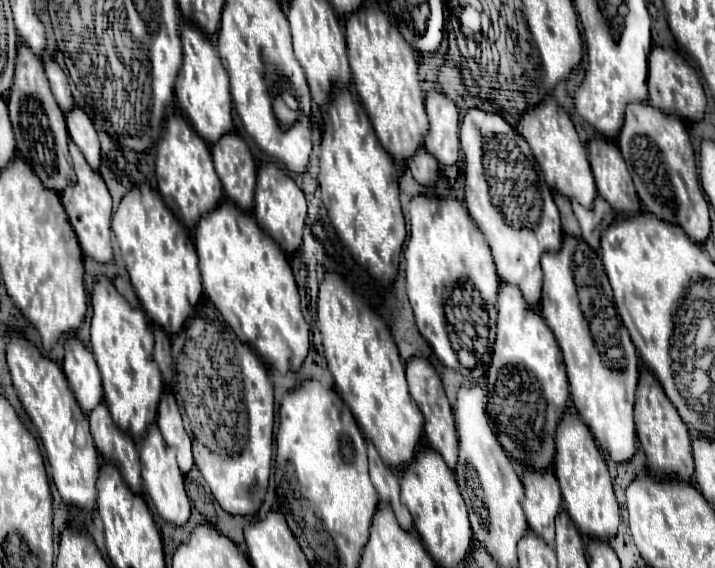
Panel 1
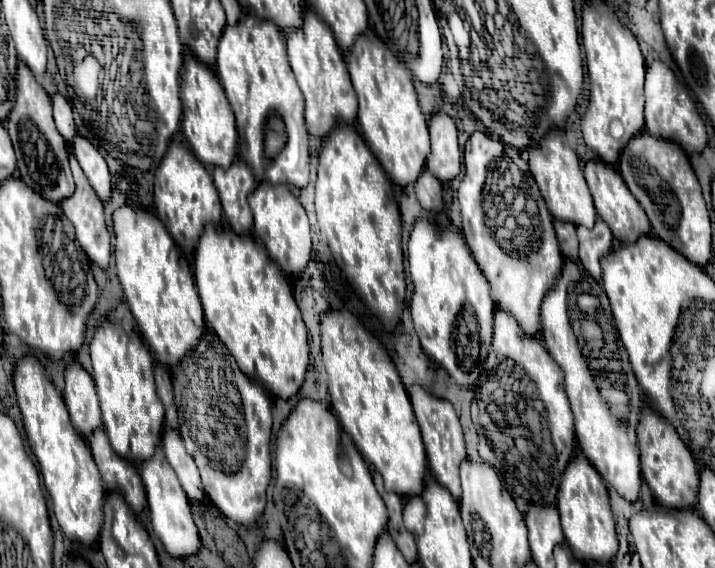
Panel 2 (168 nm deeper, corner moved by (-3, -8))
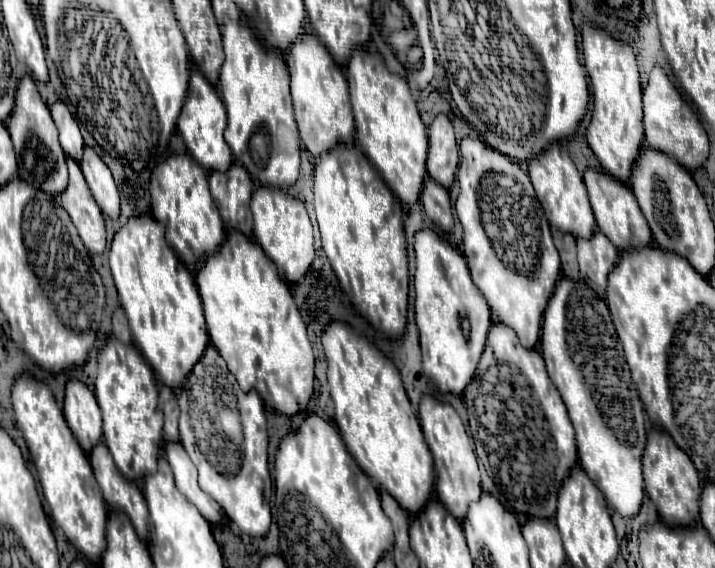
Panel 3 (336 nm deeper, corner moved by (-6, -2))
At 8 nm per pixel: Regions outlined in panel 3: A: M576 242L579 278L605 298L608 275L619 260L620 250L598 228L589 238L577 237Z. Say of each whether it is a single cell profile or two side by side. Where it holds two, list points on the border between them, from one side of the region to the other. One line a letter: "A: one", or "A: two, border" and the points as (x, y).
A: one

